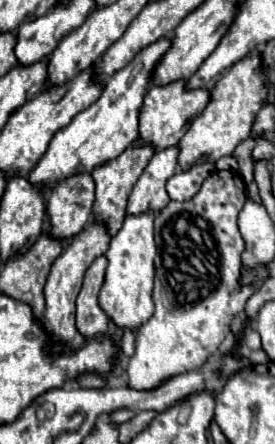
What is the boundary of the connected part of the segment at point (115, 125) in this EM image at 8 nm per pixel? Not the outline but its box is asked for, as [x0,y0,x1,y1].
[29,36,171,190]

